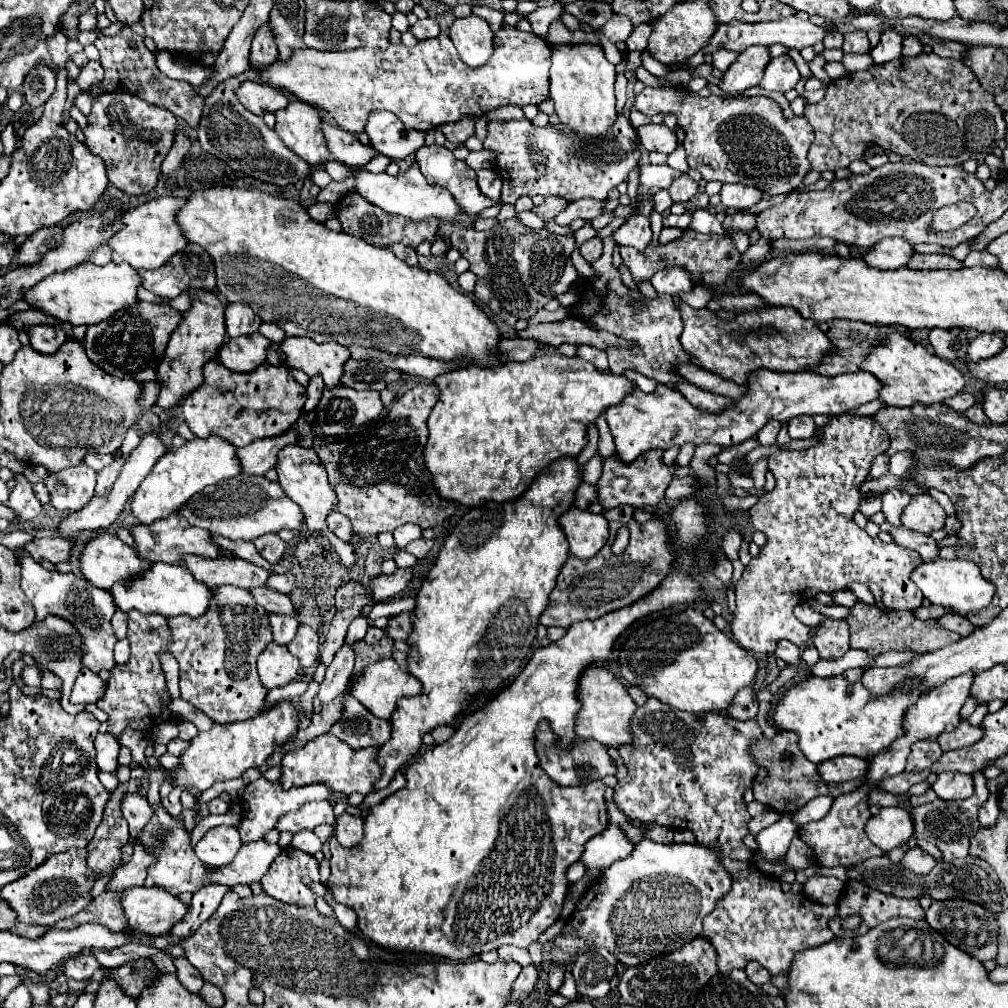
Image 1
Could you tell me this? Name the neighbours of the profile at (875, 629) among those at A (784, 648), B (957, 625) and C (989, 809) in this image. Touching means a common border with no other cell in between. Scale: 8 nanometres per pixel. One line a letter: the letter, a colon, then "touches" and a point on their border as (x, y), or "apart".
A: apart
B: touches (948, 629)
C: apart

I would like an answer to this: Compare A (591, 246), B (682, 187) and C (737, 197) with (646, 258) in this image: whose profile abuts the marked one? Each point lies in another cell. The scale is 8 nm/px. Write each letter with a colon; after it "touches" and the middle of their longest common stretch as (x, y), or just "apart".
A: apart
B: apart
C: apart

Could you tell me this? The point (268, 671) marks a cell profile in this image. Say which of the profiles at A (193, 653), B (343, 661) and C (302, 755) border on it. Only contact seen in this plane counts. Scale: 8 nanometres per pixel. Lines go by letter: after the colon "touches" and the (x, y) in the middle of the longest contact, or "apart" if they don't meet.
A: touches (257, 669)
B: apart
C: apart

